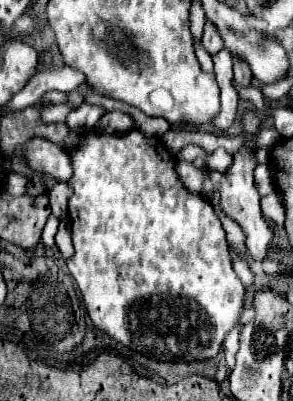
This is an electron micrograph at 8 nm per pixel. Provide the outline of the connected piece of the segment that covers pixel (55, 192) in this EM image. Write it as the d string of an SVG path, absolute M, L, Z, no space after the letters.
M60 181L50 189L50 205L52 205L52 215L56 215L58 219L66 219L68 217L68 197L72 197L72 189L68 185L68 181Z

